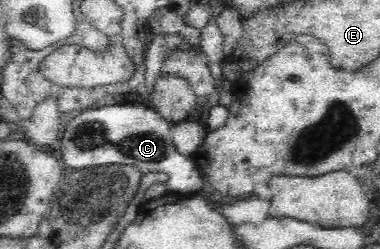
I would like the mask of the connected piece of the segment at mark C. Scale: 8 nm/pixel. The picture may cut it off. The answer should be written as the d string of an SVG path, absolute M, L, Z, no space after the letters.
M143 103L107 105L76 112L61 134L64 169L81 170L97 165L129 165L140 173L163 172L168 175L167 190L183 196L202 194L203 173L192 156L183 156L172 141L172 127Z

